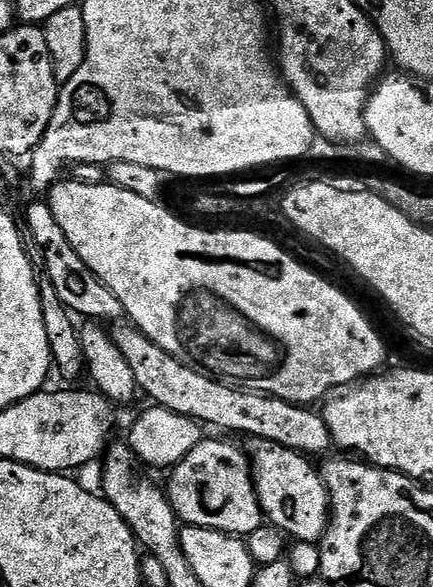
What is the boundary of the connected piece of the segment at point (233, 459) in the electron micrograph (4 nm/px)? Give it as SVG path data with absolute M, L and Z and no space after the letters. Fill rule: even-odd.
M203 437L195 449L170 468L169 475L171 480L165 483L167 501L186 526L223 531L236 537L245 537L264 526L249 460L233 444Z

